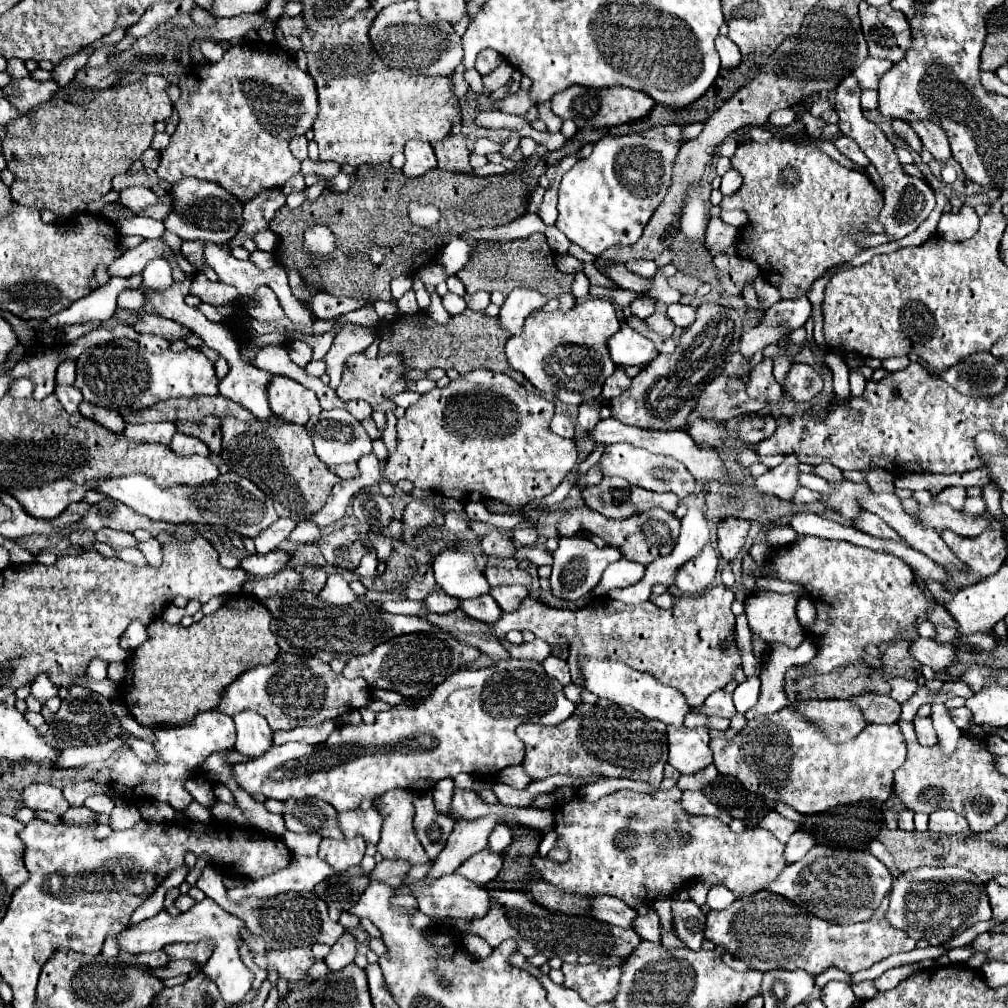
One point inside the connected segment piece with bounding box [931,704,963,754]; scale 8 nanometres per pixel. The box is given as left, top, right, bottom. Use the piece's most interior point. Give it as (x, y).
(948, 734)

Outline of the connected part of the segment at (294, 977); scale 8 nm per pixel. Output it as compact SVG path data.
M313 944L303 948L285 948L285 950L269 950L265 954L253 954L257 966L267 970L277 970L279 978L289 984L297 984L307 978L307 970L313 962L325 960L329 954L329 946Z

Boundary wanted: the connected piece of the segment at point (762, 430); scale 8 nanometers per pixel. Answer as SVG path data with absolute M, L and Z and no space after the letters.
M749 414L743 416L741 426L739 426L739 438L745 444L759 444L763 442L763 438L769 438L775 432L775 418L771 416L757 416L757 414Z

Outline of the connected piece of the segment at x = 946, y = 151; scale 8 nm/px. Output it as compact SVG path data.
M911 122L911 128L919 134L923 146L933 154L935 160L939 162L947 162L951 158L951 148L949 148L949 140L945 136L945 130L933 122Z

